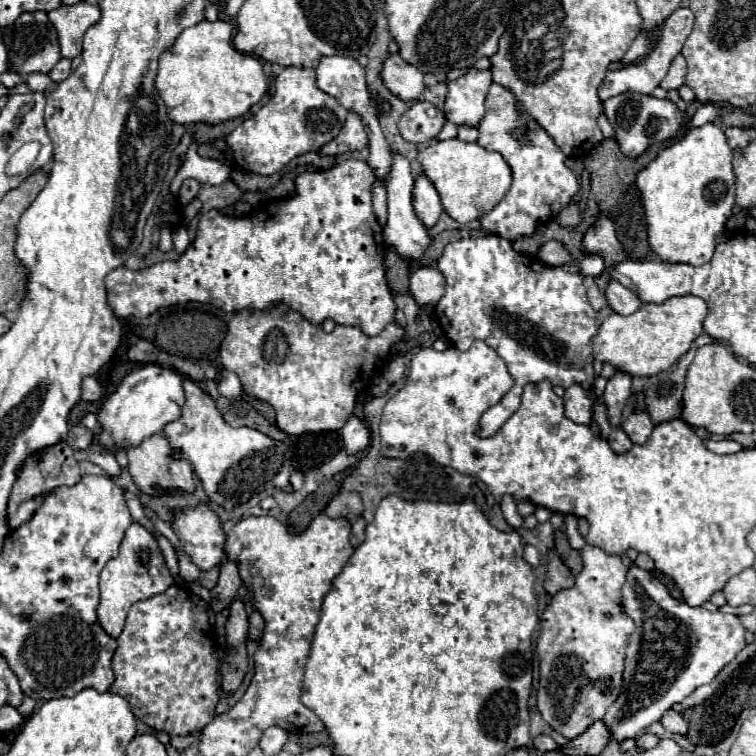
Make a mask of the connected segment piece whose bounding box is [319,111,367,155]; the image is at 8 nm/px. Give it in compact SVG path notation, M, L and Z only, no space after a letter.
M351 111L347 115L347 121L345 121L341 133L329 145L325 145L319 153L321 155L339 155L345 151L359 151L365 145L367 145L367 131L365 131L363 119L359 113Z

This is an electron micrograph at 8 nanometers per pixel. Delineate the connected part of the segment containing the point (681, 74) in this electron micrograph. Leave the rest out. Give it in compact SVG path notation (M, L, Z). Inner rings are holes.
M677 55L669 67L669 73L665 75L665 79L661 81L661 87L665 91L671 91L671 89L679 89L683 83L685 83L685 75L687 75L687 63L685 63L685 57L683 55Z

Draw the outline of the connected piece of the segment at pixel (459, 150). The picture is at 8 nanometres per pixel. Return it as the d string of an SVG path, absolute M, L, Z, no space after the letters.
M459 139L437 141L421 149L417 161L421 163L421 169L429 177L429 181L435 185L443 209L457 223L469 223L483 217L505 197L511 187L511 169L505 159L499 153L487 151L477 143L465 143Z

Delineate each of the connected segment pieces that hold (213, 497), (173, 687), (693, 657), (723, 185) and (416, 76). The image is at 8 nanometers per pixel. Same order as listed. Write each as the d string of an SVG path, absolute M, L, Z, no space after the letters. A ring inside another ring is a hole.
M183 379L183 391L185 403L181 407L181 417L167 423L163 427L163 435L173 449L173 459L185 459L193 465L193 471L201 479L211 503L231 511L235 505L247 503L255 493L267 487L283 489L289 485L293 467L287 443L273 441L271 437L249 427L235 429L227 425L223 415L217 411L215 401L195 381Z
M171 585L167 591L153 595L151 599L137 601L127 615L123 633L117 637L113 673L115 681L109 691L125 697L139 721L169 735L199 735L201 729L217 715L215 705L221 701L219 655L211 632L207 601L179 585Z
M631 567L627 573L627 581L623 585L623 603L625 613L635 621L635 633L629 637L625 673L623 673L623 689L621 697L607 709L603 723L611 733L613 741L635 739L641 731L649 729L657 723L663 711L671 709L675 703L681 703L689 693L693 693L699 685L711 683L713 677L731 663L741 649L745 649L745 627L737 615L727 615L721 611L707 611L703 607L691 607L683 601L673 599L665 585L653 577L649 571Z
M705 123L703 127L693 127L683 139L663 149L657 159L637 175L637 187L641 191L647 215L649 245L663 261L687 265L703 265L711 261L715 237L723 231L725 221L731 217L735 205L735 175L731 161L733 149L725 139L723 129L717 123Z
M397 53L389 55L381 77L385 81L385 87L403 101L413 101L425 91L423 73Z

